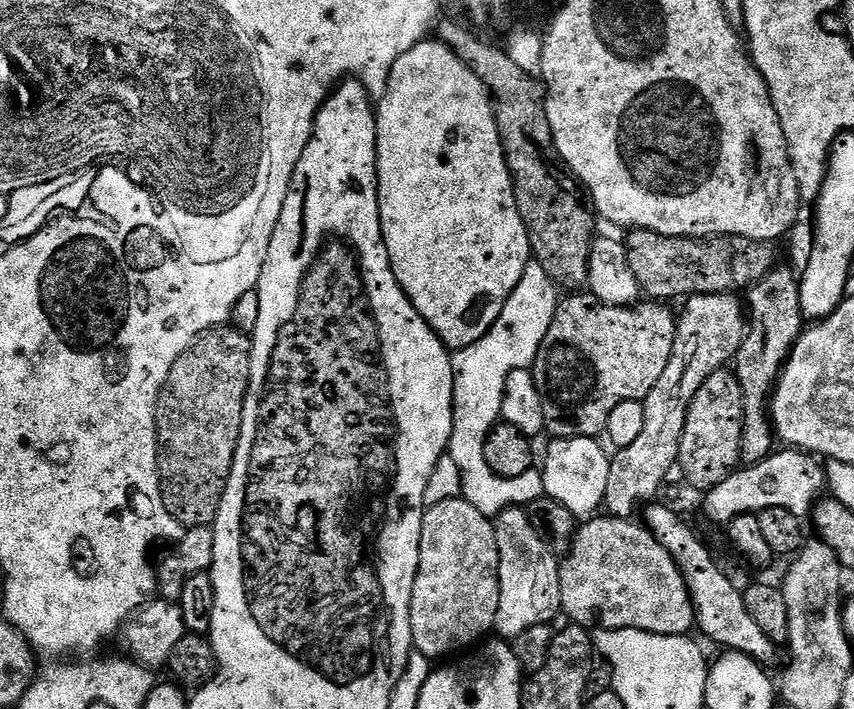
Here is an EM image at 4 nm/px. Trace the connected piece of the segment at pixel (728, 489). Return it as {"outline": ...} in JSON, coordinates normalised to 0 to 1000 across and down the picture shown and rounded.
{"outline":[[[909,635],[892,652],[868,657],[850,674],[850,680],[841,680],[841,685],[823,701],[826,725],[843,742],[852,740],[865,728],[889,725],[906,714],[916,714],[938,731],[950,729],[956,707],[967,694],[966,656],[954,642],[940,635],[918,636],[923,638]]]}

